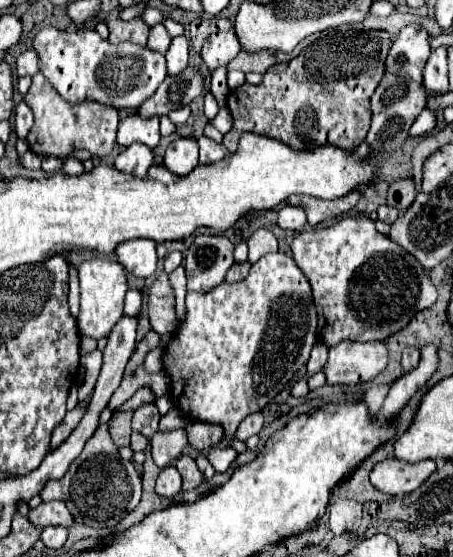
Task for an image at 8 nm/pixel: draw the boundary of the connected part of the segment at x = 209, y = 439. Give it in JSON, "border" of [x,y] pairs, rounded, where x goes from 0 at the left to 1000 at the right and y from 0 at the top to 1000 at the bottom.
{"border":[[[411,761],[411,776],[415,776],[415,790],[419,801],[433,804],[437,811],[459,811],[464,804],[481,801],[490,790],[490,776],[486,768],[468,768],[464,761]]]}

